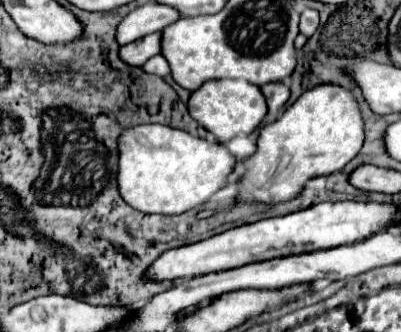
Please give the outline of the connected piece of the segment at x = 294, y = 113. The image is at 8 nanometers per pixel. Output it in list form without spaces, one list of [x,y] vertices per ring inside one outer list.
[[[334,84],[314,86],[312,90],[304,92],[292,106],[288,106],[276,122],[266,124],[260,130],[256,152],[242,162],[244,174],[238,176],[236,200],[238,202],[260,202],[260,204],[290,202],[302,194],[308,180],[316,176],[326,176],[330,172],[340,172],[360,152],[362,142],[364,142],[364,122],[362,122],[362,116],[358,112],[358,104],[352,92],[342,86],[334,86]]]

